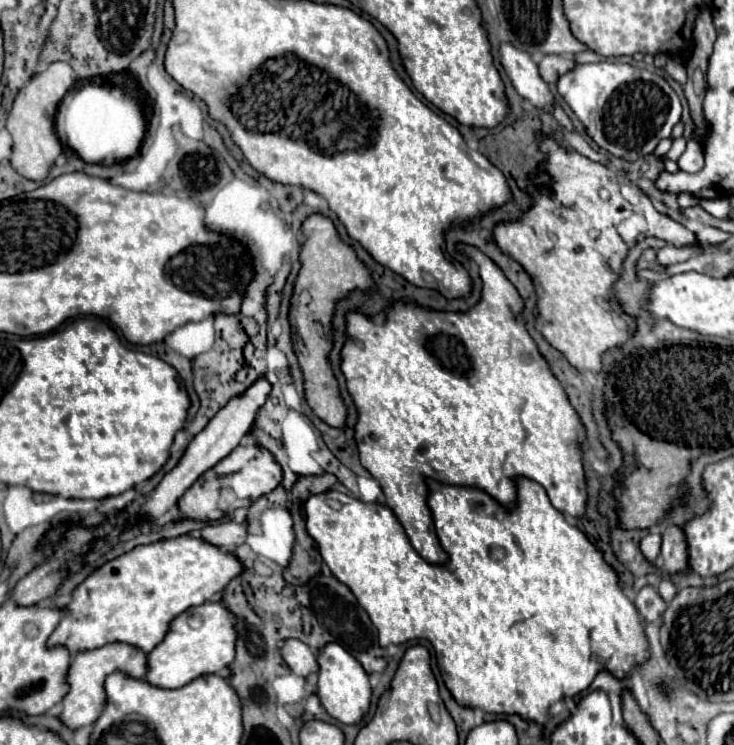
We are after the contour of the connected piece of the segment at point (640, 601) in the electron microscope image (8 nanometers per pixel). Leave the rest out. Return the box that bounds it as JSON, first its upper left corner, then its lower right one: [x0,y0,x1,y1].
[635,587,667,623]

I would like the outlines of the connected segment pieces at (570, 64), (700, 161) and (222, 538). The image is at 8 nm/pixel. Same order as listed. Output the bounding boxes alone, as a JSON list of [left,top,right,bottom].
[[539,55,577,83],[677,139,705,173],[201,521,247,549]]

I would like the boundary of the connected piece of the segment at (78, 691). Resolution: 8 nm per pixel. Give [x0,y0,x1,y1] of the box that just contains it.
[59,643,149,729]

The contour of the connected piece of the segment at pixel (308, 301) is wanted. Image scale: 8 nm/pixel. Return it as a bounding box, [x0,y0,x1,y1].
[291,215,375,427]

